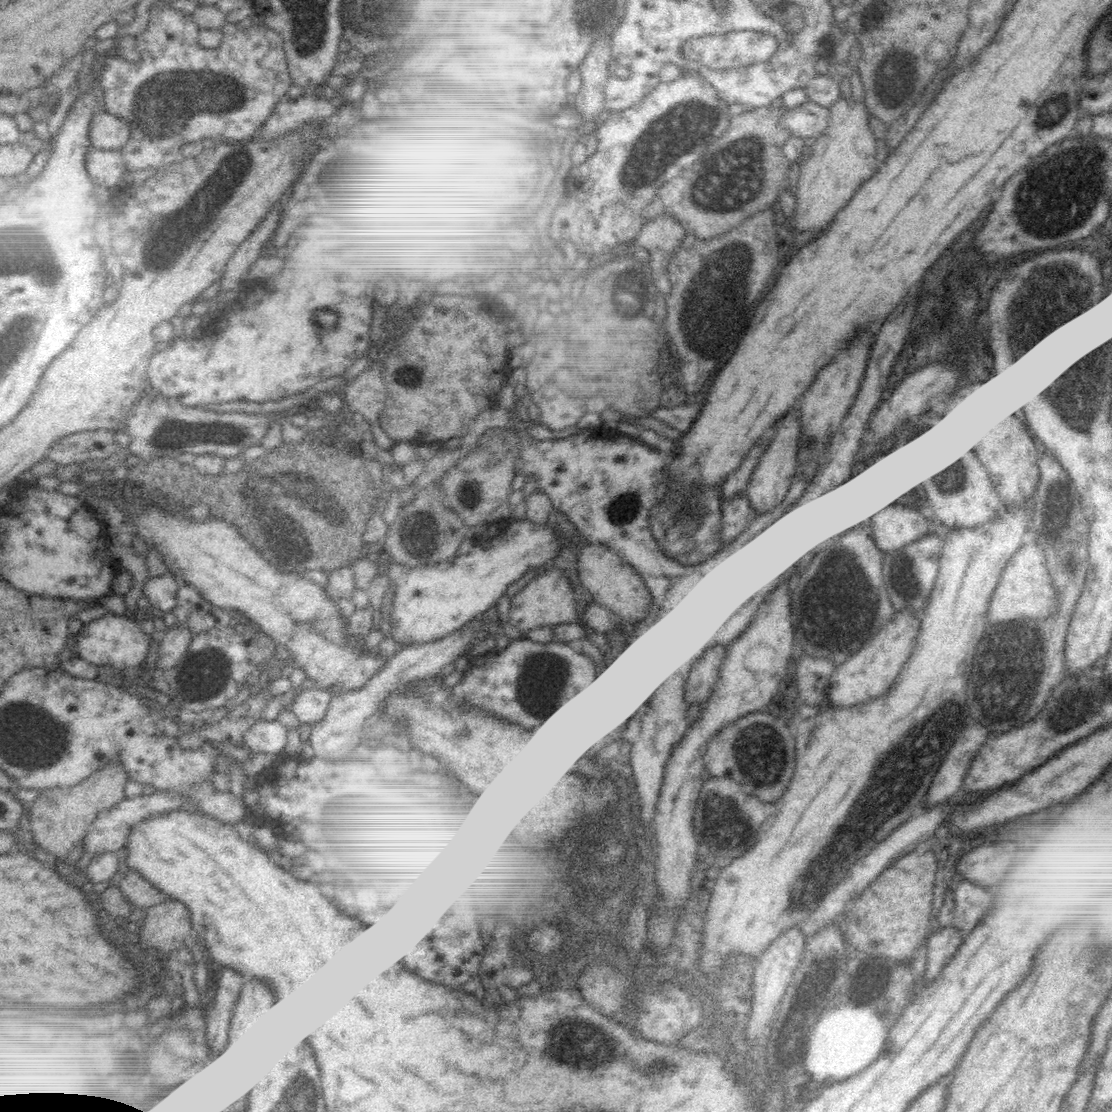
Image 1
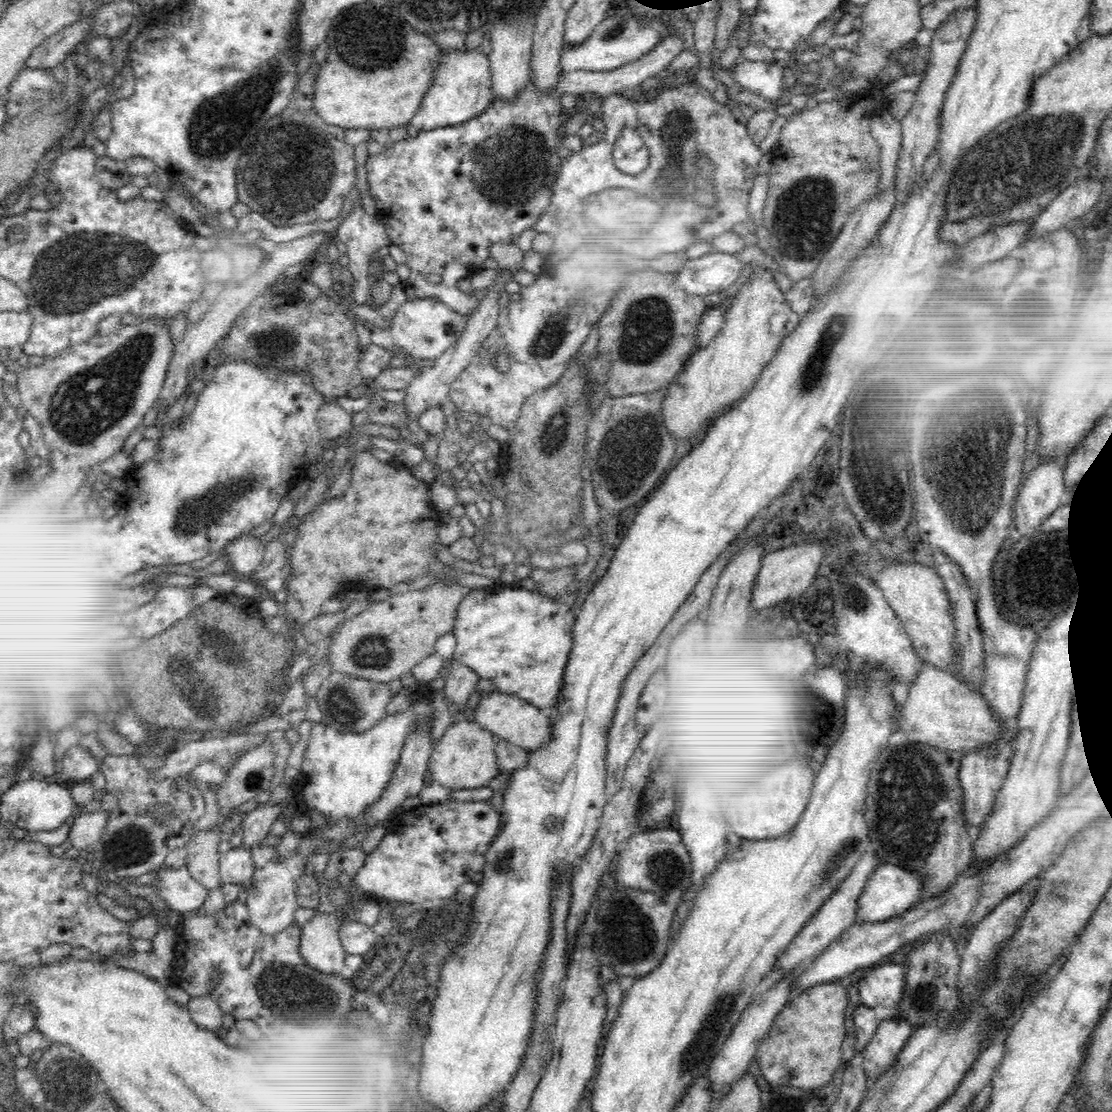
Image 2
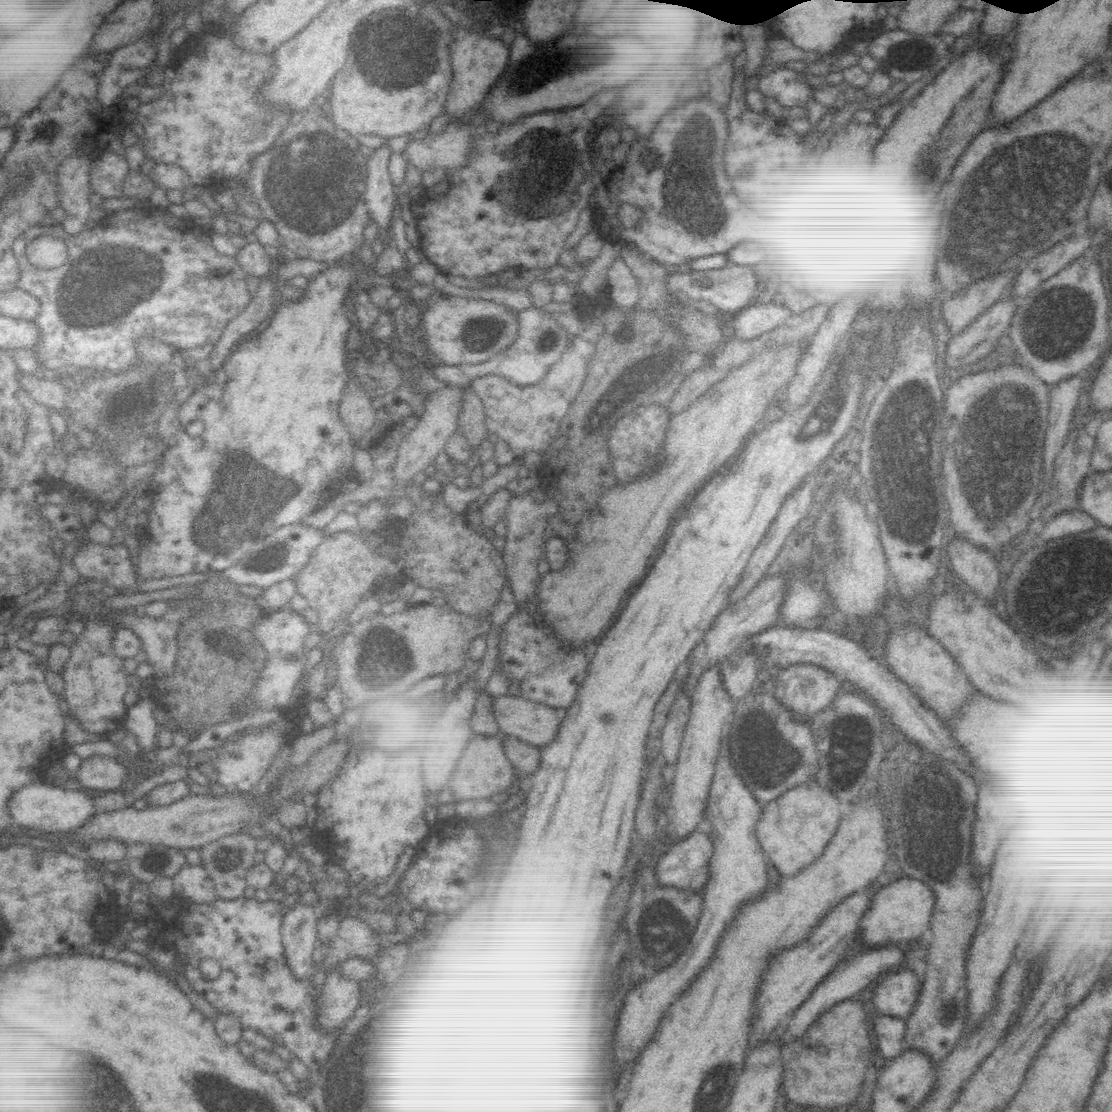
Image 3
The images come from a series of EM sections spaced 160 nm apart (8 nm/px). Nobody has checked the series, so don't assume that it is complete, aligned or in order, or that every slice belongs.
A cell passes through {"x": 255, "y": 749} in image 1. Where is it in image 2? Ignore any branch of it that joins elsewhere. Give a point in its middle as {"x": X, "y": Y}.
{"x": 176, "y": 886}

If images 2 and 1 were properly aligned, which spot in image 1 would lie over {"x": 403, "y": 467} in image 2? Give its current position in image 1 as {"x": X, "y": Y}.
{"x": 487, "y": 309}

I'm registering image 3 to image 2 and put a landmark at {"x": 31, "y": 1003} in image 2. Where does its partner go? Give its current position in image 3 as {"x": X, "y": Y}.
{"x": 60, "y": 1016}

